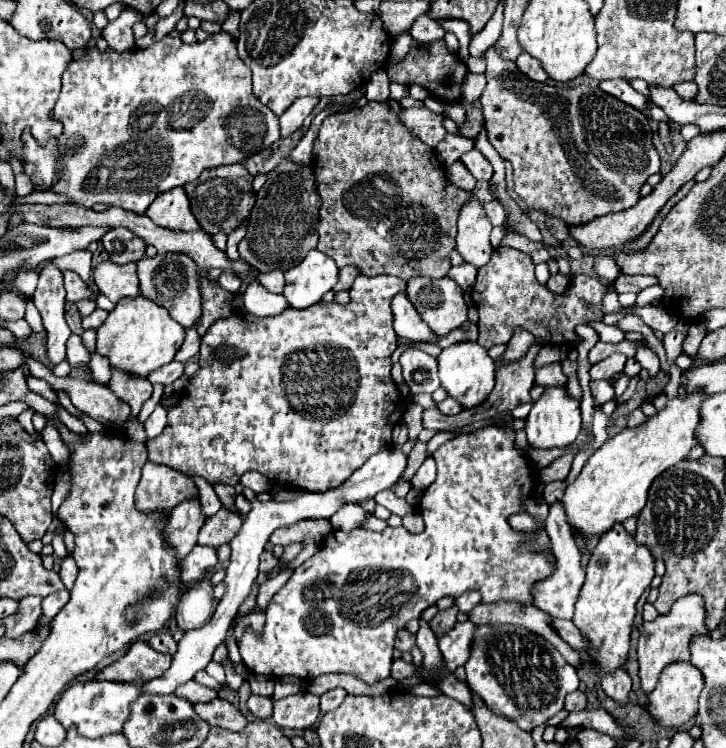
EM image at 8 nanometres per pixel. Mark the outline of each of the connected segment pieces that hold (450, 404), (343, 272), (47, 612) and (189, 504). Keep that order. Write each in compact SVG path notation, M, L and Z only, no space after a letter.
M445 398L443 402L437 404L437 408L439 408L441 414L449 414L449 416L455 416L455 414L459 414L459 412L463 410L463 408L453 400L453 398Z
M345 266L339 270L339 282L333 286L333 292L339 292L339 290L349 290L353 280L357 278L359 270L355 266Z
M55 592L47 598L43 598L43 616L47 620L53 620L55 614L67 604L67 600L69 600L69 592Z
M185 500L173 508L167 520L167 542L175 550L177 558L185 558L197 544L197 534L205 522L199 500Z

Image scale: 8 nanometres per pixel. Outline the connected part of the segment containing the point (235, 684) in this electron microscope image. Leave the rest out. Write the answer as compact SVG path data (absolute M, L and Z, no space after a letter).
M225 662L223 668L225 668L225 674L227 674L227 678L225 678L225 686L231 688L233 692L239 692L239 688L241 688L241 684L243 684L243 678L241 678L239 674L235 674L235 670L233 670L233 666L231 666L229 662Z

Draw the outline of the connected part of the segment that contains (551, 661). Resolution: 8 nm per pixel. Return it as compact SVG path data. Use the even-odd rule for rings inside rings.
M477 626L471 642L471 658L467 660L465 670L467 686L473 694L479 696L493 714L517 722L527 732L563 710L565 696L579 688L575 668L561 658L555 646L551 646L545 638L539 638L539 634L523 630L521 626ZM497 638L499 664L491 658Z

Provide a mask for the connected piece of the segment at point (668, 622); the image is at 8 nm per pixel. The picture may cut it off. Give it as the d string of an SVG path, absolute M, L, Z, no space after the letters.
M689 594L685 598L679 598L671 612L665 616L657 616L651 622L643 624L643 632L637 642L637 658L639 658L639 678L641 678L641 690L651 694L657 686L659 674L665 666L673 662L689 662L689 642L695 634L709 634L705 628L705 608L703 598L697 594Z

